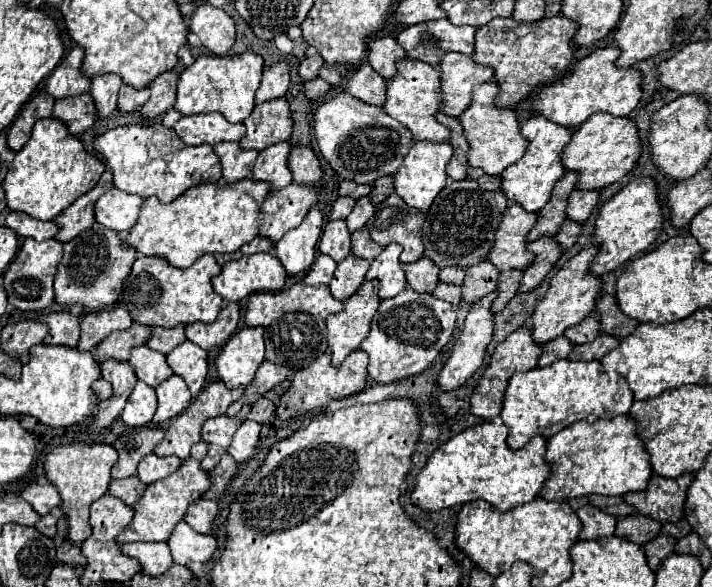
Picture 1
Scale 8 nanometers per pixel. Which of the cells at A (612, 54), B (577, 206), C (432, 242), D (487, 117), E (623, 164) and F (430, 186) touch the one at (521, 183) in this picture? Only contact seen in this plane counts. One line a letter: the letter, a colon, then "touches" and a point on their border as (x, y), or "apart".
A: touches (555, 122)
B: apart
C: touches (505, 195)
D: touches (523, 153)
E: touches (563, 151)
F: apart

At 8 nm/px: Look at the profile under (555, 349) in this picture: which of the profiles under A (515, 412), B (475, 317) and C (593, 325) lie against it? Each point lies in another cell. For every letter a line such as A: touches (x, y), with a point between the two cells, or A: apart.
A: touches (552, 362)
B: apart
C: touches (569, 339)

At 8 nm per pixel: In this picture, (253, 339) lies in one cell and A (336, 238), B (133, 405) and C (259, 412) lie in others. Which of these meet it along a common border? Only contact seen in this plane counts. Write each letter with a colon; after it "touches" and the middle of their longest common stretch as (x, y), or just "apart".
A: apart
B: apart
C: apart

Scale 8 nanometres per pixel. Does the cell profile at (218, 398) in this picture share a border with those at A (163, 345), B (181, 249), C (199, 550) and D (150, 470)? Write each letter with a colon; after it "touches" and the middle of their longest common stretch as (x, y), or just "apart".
A: apart
B: apart
C: apart
D: touches (168, 456)

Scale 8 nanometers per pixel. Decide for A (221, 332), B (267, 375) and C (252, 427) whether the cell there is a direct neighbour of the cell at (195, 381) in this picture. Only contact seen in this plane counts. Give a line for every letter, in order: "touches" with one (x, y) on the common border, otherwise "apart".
A: touches (197, 345)
B: apart
C: apart

